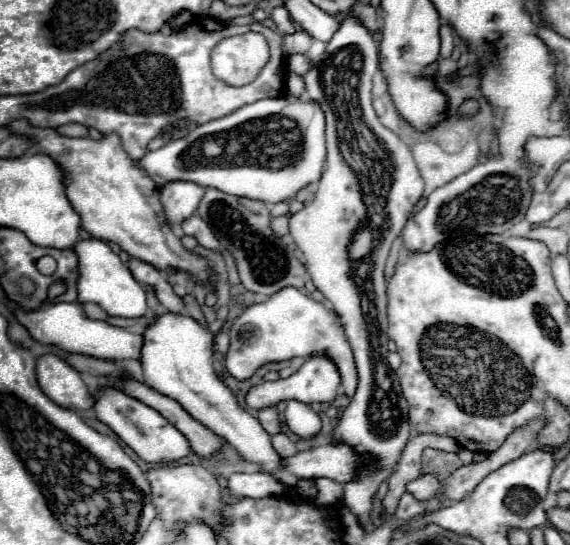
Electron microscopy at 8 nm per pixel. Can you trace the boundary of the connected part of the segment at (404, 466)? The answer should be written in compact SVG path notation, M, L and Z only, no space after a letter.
M419 434L417 438L413 438L401 458L399 464L395 466L395 472L391 474L391 482L389 482L389 492L385 496L385 508L387 508L387 516L395 514L397 502L401 498L401 494L405 492L407 482L413 482L415 478L419 478L421 474L421 452L425 448L437 448L437 450L445 450L445 452L459 452L461 446L447 436L435 436L435 434Z

